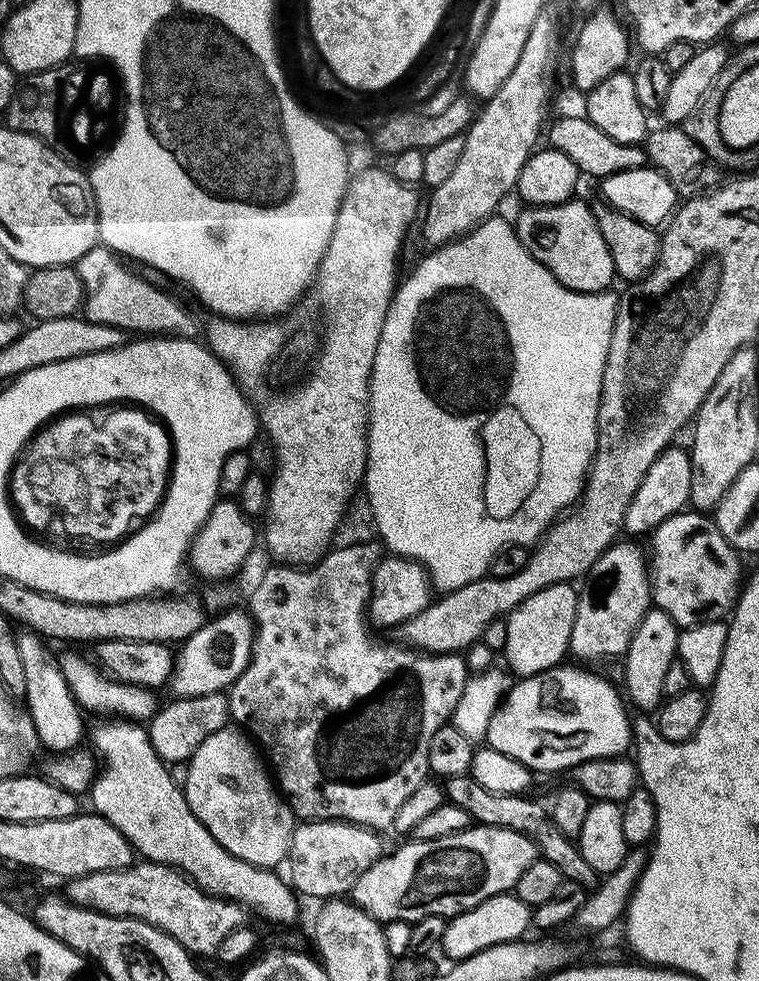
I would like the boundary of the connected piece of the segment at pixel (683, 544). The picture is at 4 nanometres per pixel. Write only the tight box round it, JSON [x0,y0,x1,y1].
[650,510,742,630]

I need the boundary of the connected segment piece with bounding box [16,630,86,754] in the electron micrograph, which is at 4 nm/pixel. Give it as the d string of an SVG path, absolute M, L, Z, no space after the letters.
M31 630L21 631L17 635L16 641L18 642L18 654L21 655L22 666L25 667L26 690L23 694L24 706L34 722L37 741L39 742L40 740L48 748L47 751L54 754L77 749L83 743L81 742L83 736L85 739L86 728L84 732L84 720L81 716L83 715L82 709L75 698L72 697L70 686L60 669L59 659L55 655L52 657L51 650L47 648L49 645L39 634Z

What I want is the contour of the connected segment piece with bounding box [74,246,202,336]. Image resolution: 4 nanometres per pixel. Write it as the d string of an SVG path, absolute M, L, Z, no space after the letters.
M94 247L86 252L74 265L78 278L84 284L86 303L82 312L91 324L105 324L121 328L122 331L157 332L160 336L201 335L202 320L195 316L176 296L171 296L164 288L143 280L111 248Z

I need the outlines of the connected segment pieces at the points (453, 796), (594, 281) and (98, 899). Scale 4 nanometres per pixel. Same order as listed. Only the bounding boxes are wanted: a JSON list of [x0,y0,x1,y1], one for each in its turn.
[[444,775,600,892],[514,198,616,292],[66,862,246,957]]

